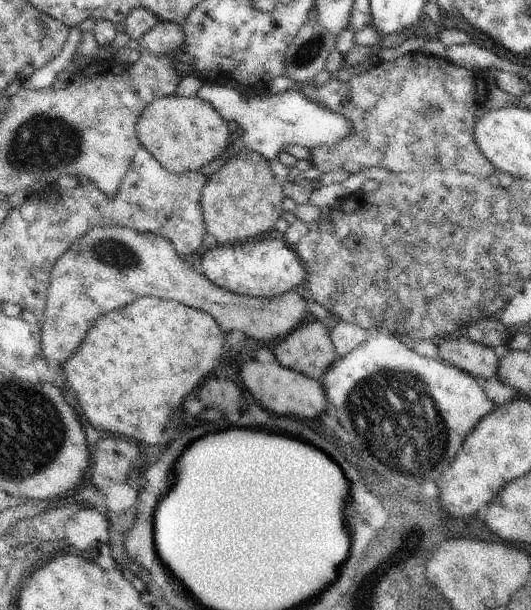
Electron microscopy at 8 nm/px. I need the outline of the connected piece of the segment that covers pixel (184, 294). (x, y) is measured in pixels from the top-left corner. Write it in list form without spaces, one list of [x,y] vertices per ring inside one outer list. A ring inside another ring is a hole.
[[[121,225],[93,227],[76,239],[51,269],[44,321],[40,322],[42,355],[60,365],[78,351],[86,329],[98,315],[108,313],[108,309],[120,309],[140,295],[174,299],[202,310],[214,318],[223,332],[238,329],[262,343],[288,337],[293,329],[304,323],[309,309],[308,302],[297,289],[278,297],[261,298],[218,287],[184,260],[170,239],[160,234]]]

